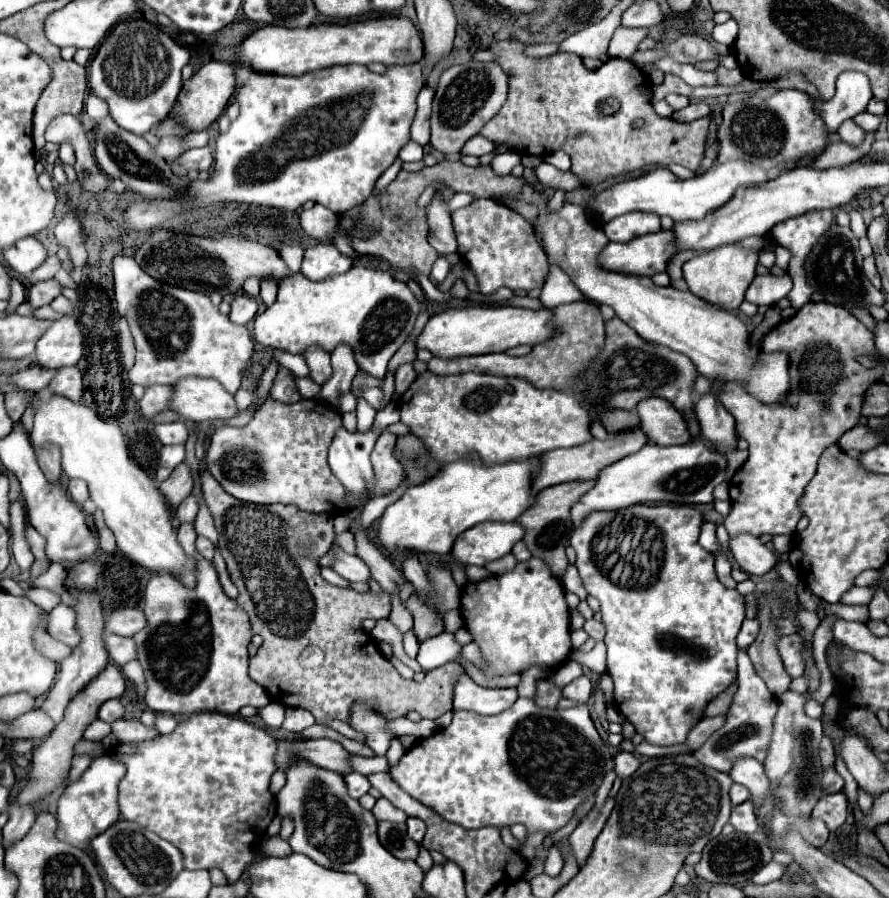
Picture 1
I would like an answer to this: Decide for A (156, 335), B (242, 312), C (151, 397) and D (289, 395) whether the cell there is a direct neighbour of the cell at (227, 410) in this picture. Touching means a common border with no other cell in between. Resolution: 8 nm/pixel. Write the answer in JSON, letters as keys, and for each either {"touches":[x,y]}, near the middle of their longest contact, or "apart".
{"A":{"touches":[206,377]},"B":"apart","C":{"touches":[170,397]},"D":"apart"}

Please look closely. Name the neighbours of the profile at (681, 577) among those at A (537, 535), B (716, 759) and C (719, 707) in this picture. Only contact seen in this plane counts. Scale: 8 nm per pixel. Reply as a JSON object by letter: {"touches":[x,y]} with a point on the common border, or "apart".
{"A":{"touches":[570,536]},"B":{"touches":[736,664]},"C":{"touches":[715,697]}}

